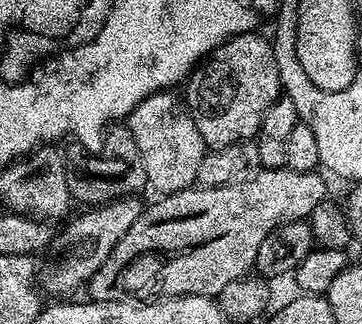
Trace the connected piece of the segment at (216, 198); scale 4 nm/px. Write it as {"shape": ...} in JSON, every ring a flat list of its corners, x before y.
{"shape":[[262,167,254,177,241,181,237,185,190,187,178,193,167,193,158,196,156,198,158,201,154,205,146,204,142,208,139,219,135,219,135,223,131,223,131,231,127,231,127,235,123,235,123,239,119,239,119,243,115,243,115,251,111,251,111,255,107,255,107,263,103,263,103,267,99,267,99,271,95,271,95,275,89,280,87,286,88,296,94,301,124,301,128,297,133,299,186,297,188,293,199,295,200,297,216,298,223,291,223,287,227,287,227,283,235,283,235,279,246,276,256,266,259,246,263,243,263,239,267,239,267,235,271,235,277,226,282,225,284,221,303,221,308,219,315,211,315,207,319,207,319,203,326,200,325,181,319,174,320,172,317,171,295,171,284,167,266,169]]}

